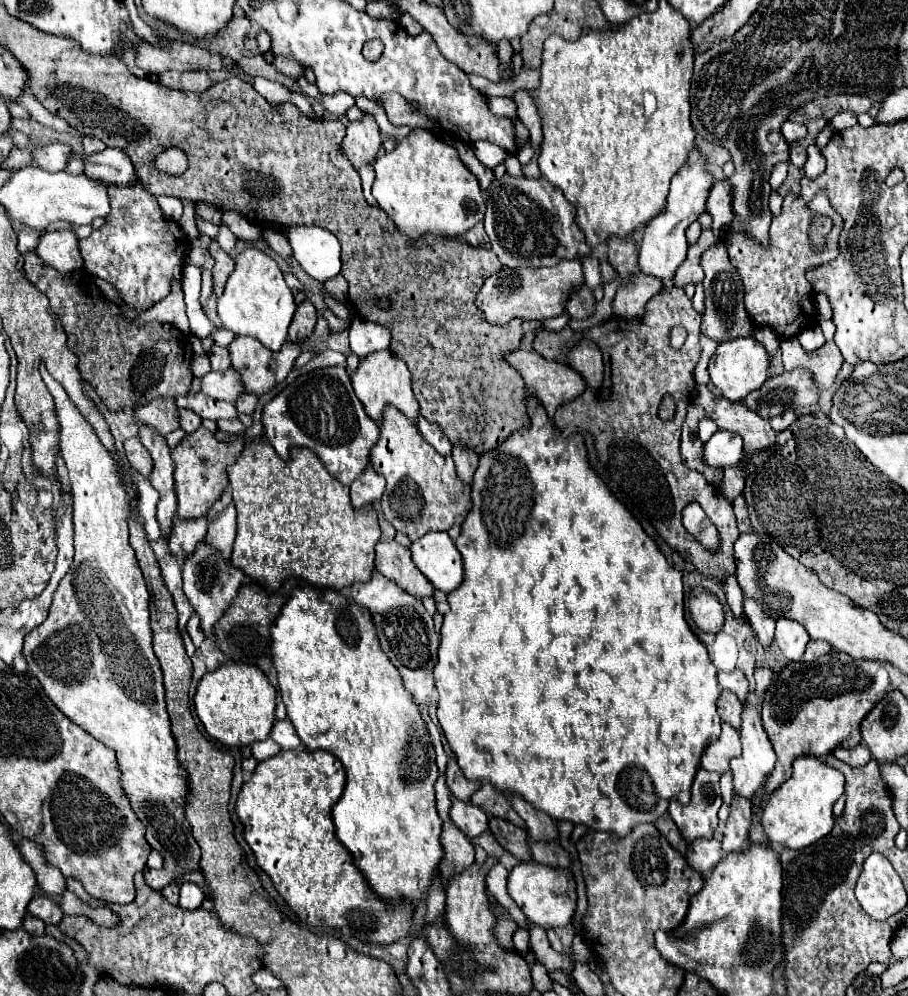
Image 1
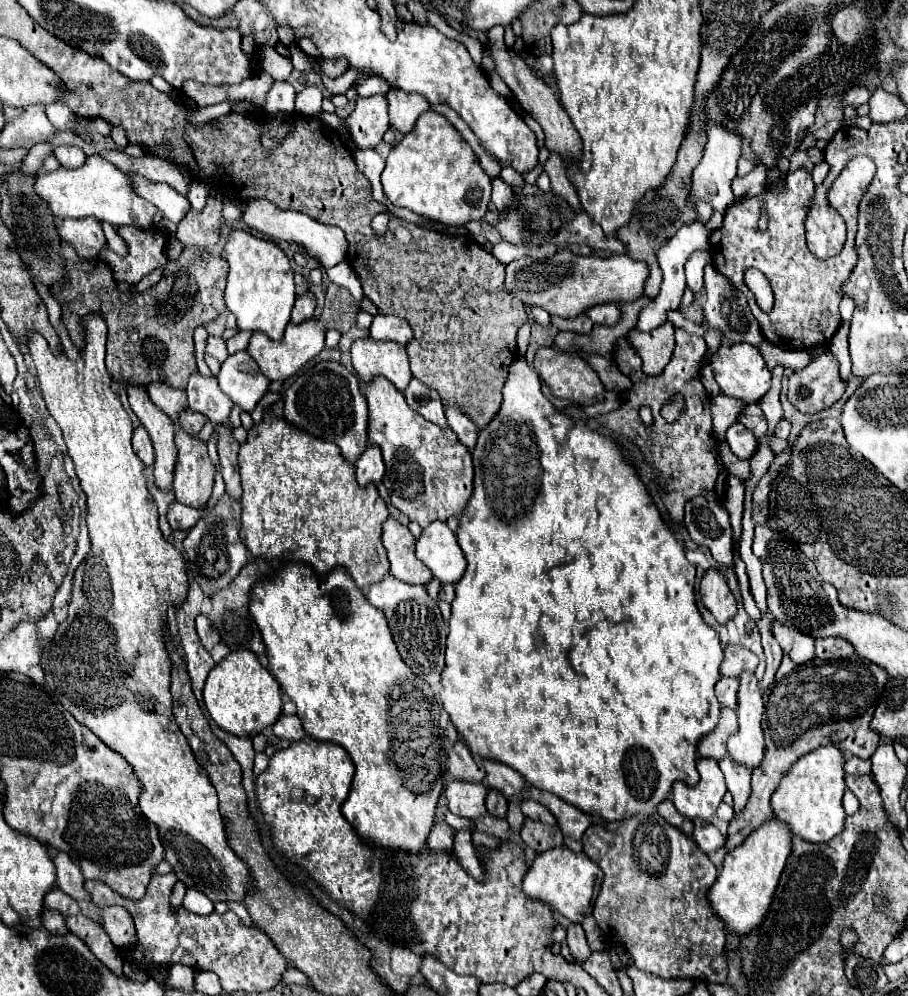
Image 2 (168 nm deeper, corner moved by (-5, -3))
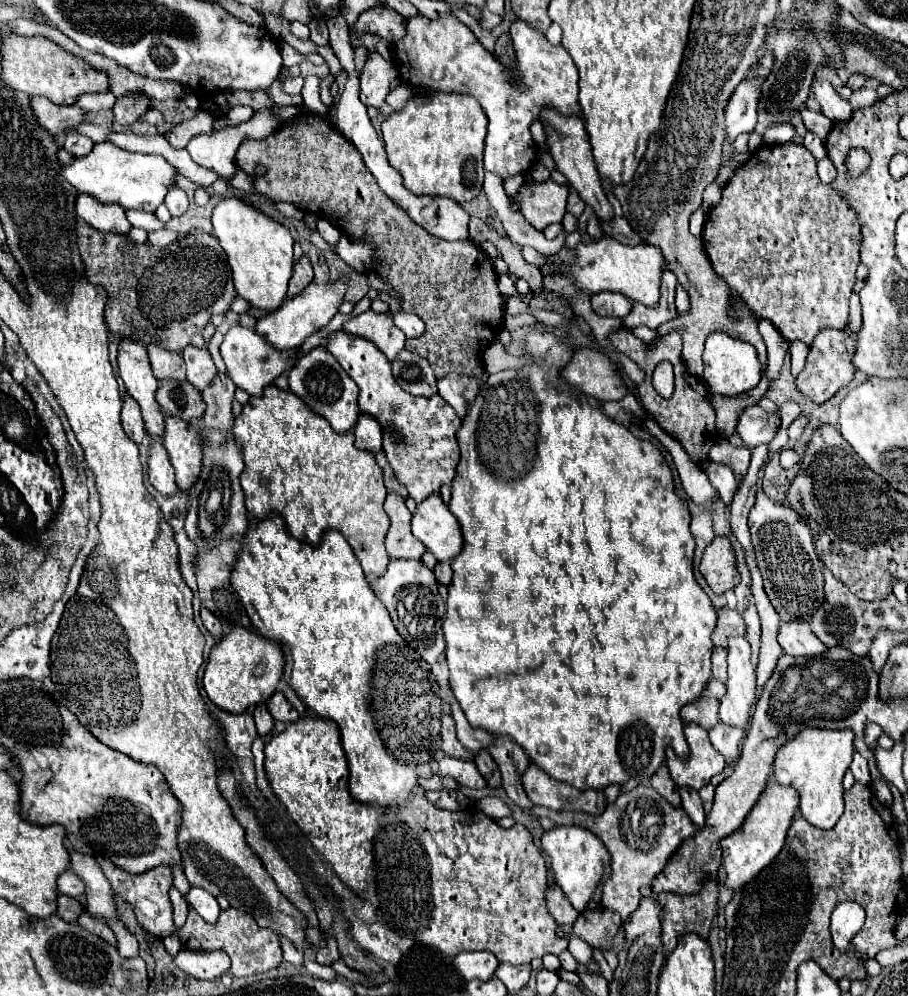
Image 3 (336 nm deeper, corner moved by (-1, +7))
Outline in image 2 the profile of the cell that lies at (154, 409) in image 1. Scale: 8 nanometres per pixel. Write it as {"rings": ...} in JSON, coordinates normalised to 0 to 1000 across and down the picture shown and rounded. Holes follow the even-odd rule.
{"rings":[[[172,388],[163,390],[163,398],[172,410],[176,410],[189,424],[196,424],[196,416],[207,408],[203,400],[203,392],[187,392],[187,388]]]}

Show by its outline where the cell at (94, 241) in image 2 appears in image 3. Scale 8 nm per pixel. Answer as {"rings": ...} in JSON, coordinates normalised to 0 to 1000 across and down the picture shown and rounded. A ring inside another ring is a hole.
{"rings":[[[88,195],[84,201],[84,215],[110,233],[141,235],[145,225],[139,219],[139,211],[132,205],[115,205],[99,195]]]}

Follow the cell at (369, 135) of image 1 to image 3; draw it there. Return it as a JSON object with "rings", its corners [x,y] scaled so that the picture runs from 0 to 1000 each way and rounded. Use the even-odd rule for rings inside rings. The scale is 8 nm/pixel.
{"rings":[[[405,52],[401,70],[396,74],[396,100],[403,106],[421,106],[430,90],[443,84],[436,64],[421,58],[416,52]]]}

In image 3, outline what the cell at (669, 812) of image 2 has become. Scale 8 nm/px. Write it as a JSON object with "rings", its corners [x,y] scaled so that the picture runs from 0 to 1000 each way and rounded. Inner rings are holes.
{"rings":[[[729,767],[729,769],[720,775],[720,779],[718,779],[718,791],[720,791],[722,795],[727,795],[740,809],[749,809],[747,789],[740,785],[733,767]]]}

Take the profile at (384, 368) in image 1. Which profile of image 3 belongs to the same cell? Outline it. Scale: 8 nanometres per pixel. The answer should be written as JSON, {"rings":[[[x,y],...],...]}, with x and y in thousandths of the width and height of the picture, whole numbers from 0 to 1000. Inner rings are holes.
{"rings":[[[410,311],[399,313],[399,315],[381,321],[379,331],[390,337],[410,341],[416,347],[416,351],[421,355],[425,355],[427,361],[432,357],[436,357],[436,353],[441,353],[441,349],[445,349],[445,345],[447,345],[447,337],[441,329],[436,329],[430,313],[423,313],[423,315],[416,315]]]}

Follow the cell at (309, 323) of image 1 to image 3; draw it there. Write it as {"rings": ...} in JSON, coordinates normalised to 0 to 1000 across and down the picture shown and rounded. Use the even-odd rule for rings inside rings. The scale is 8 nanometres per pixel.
{"rings":[[[333,257],[326,265],[324,265],[324,275],[319,279],[319,285],[317,285],[317,299],[330,295],[341,283],[344,283],[346,275],[344,275],[344,265],[341,265],[341,259],[339,257]]]}

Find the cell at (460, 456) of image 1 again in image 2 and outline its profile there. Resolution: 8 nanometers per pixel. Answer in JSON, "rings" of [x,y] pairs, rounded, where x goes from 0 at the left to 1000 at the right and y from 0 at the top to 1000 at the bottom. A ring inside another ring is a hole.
{"rings":[[[491,410],[491,420],[493,420],[493,428],[504,438],[507,446],[511,446],[520,454],[524,448],[524,440],[526,440],[524,428],[502,410]]]}

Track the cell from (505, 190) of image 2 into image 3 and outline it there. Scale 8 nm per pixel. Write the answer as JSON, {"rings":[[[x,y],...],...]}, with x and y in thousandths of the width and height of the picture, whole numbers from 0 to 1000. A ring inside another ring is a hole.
{"rings":[[[601,181],[599,185],[575,187],[573,195],[566,199],[573,205],[575,217],[590,229],[599,231],[608,223],[619,223],[623,215],[626,187]]]}

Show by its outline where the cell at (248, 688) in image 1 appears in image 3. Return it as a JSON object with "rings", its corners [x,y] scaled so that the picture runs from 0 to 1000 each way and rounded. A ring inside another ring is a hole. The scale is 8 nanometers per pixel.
{"rings":[[[260,629],[251,639],[247,639],[231,655],[229,669],[225,675],[225,693],[229,701],[249,715],[273,715],[284,707],[293,705],[306,691],[313,671],[311,649],[302,643],[286,639],[273,631]]]}

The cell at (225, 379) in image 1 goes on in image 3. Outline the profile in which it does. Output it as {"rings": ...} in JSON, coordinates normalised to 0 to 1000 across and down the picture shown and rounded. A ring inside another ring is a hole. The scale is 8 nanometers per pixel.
{"rings":[[[264,325],[256,327],[253,333],[247,337],[247,343],[242,347],[242,353],[244,353],[244,359],[247,359],[247,365],[249,365],[249,373],[251,378],[256,380],[256,384],[271,392],[275,398],[289,398],[289,392],[297,386],[302,386],[302,382],[319,371],[328,359],[328,353],[330,349],[322,349],[322,351],[304,351],[300,349],[300,345],[295,345],[289,337],[284,337],[278,329],[269,329]]]}

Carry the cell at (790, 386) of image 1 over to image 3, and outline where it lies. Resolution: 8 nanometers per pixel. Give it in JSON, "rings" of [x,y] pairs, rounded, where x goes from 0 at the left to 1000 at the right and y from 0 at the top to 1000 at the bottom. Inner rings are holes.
{"rings":[[[934,327],[927,331],[905,329],[903,337],[899,337],[892,347],[892,353],[888,359],[888,371],[883,371],[877,380],[879,392],[892,402],[896,402],[899,406],[914,402],[925,390],[934,388],[941,380],[941,373],[943,373],[938,365],[941,351],[943,351],[943,333],[938,333]]]}

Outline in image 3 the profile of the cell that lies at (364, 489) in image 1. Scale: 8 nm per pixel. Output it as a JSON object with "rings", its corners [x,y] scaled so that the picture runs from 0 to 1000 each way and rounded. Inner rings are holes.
{"rings":[[[407,416],[394,418],[390,438],[392,438],[392,450],[396,452],[405,452],[412,456],[421,452],[421,428]]]}

